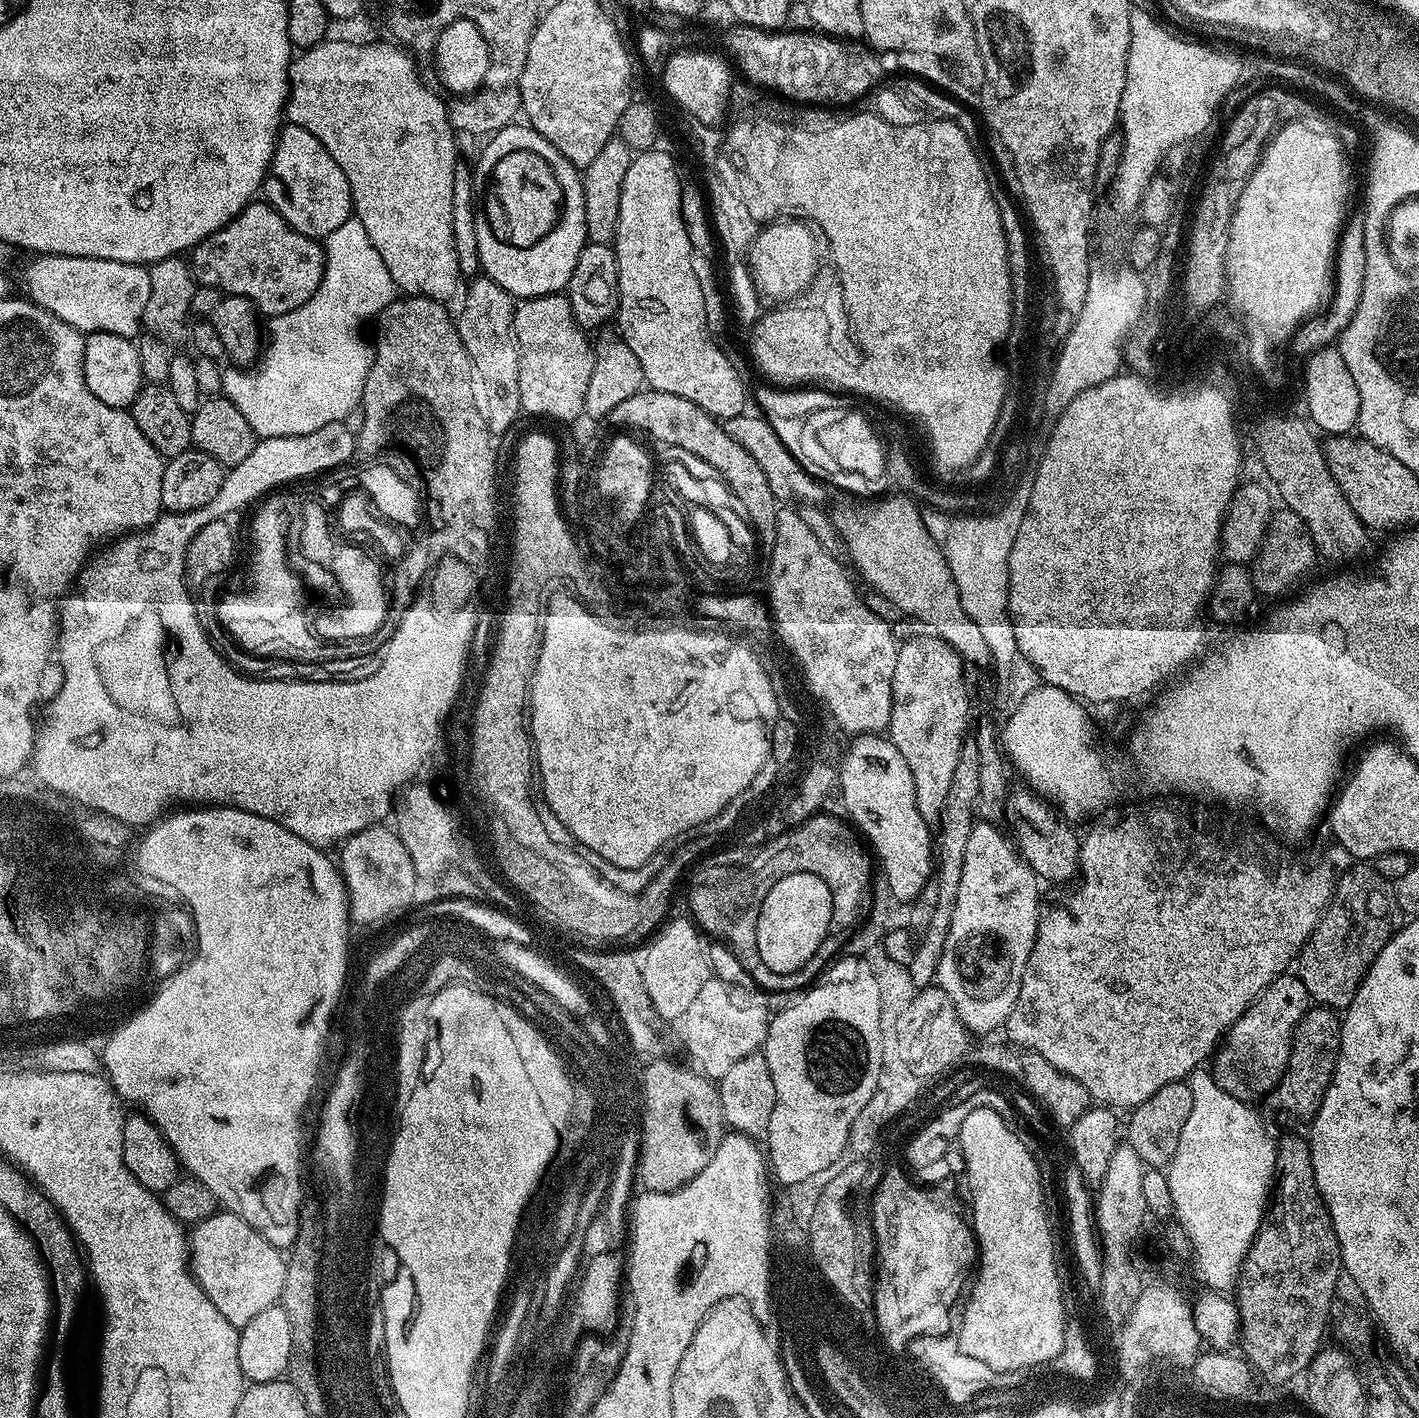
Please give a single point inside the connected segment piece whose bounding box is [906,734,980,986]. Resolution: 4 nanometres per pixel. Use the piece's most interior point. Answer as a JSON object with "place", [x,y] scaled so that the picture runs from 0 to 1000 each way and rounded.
{"place":[674,578]}

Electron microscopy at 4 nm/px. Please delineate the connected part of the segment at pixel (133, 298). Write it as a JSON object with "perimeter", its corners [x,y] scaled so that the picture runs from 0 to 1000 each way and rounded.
{"perimeter":[[[27,179],[20,183],[23,184],[17,189],[17,203],[20,205],[18,207],[19,211],[27,217],[37,220],[44,224],[44,227],[60,236],[74,234],[93,238],[99,233],[101,219],[103,217],[103,210],[106,208],[106,193],[102,187]]]}

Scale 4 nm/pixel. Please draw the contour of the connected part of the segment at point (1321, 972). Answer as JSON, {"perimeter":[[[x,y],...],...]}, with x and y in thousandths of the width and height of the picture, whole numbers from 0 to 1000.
{"perimeter":[[[956,608],[953,612],[950,612],[947,616],[944,616],[939,628],[939,635],[930,646],[927,655],[919,665],[915,675],[915,688],[916,692],[920,695],[922,703],[928,709],[939,712],[949,712],[951,707],[954,707],[954,701],[961,693],[962,687],[965,684],[968,676],[980,664],[980,661],[988,654],[988,644],[983,633],[982,624],[966,609]]]}

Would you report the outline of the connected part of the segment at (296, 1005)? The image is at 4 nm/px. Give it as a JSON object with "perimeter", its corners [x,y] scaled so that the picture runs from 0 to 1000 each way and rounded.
{"perimeter":[[[154,568],[121,571],[102,587],[104,587],[96,595],[96,609],[105,621],[114,619],[114,622],[124,623],[124,626],[129,628],[130,632],[135,634],[135,640],[138,640],[141,649],[141,677],[138,677],[135,683],[127,685],[127,688],[124,688],[124,691],[121,691],[121,694],[113,700],[113,705],[110,705],[110,708],[107,708],[101,717],[97,718],[96,722],[90,722],[90,725],[85,728],[85,731],[80,733],[78,740],[79,760],[75,762],[88,779],[97,779],[95,781],[106,788],[111,797],[118,804],[118,807],[123,811],[128,822],[144,834],[160,854],[171,858],[179,868],[187,873],[187,876],[202,876],[206,867],[209,848],[209,783],[214,776],[216,767],[220,765],[220,755],[227,729],[227,717],[230,714],[235,704],[237,691],[242,688],[242,671],[247,668],[245,626],[235,604],[233,606],[226,599],[210,591],[210,588],[204,588],[202,583],[196,583],[196,580],[190,580],[190,577],[185,577],[173,571]]]}

